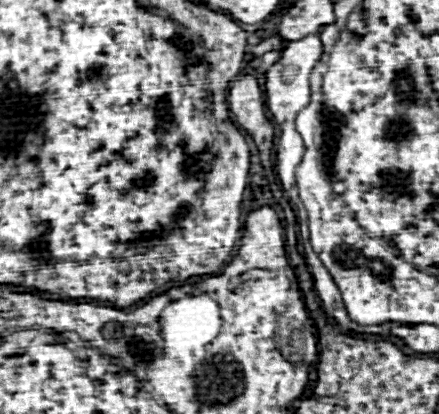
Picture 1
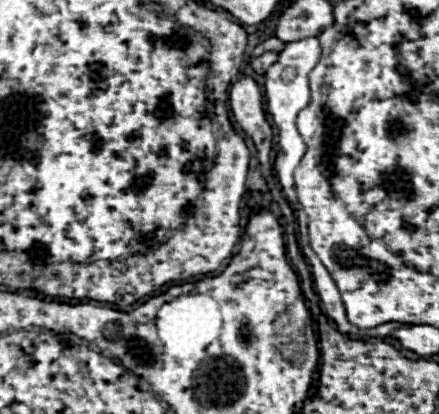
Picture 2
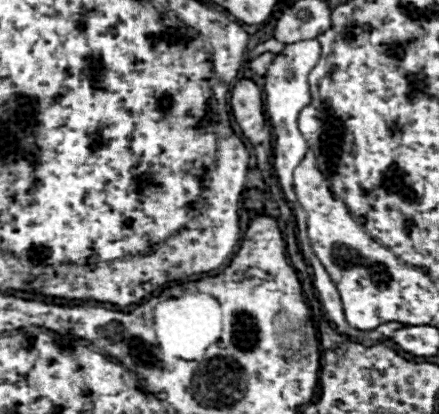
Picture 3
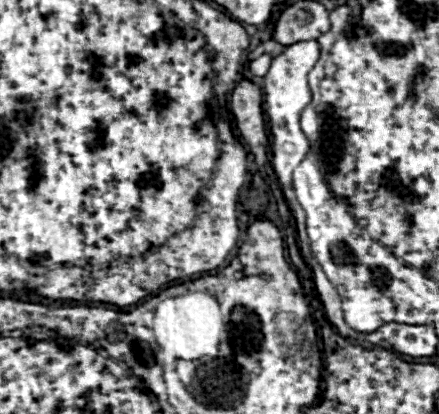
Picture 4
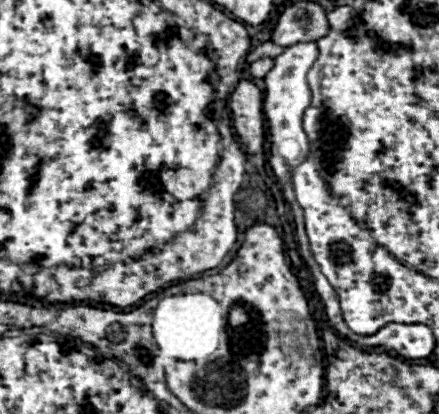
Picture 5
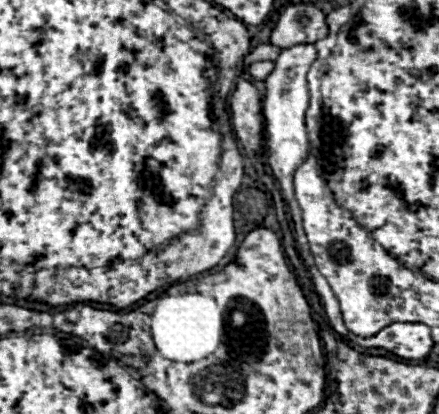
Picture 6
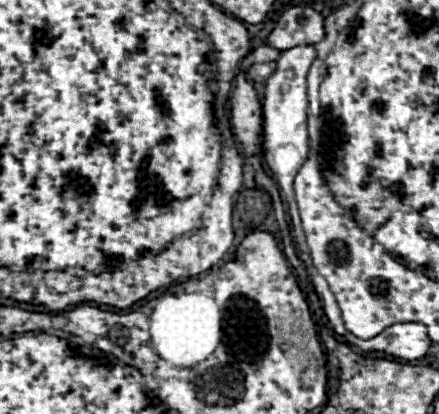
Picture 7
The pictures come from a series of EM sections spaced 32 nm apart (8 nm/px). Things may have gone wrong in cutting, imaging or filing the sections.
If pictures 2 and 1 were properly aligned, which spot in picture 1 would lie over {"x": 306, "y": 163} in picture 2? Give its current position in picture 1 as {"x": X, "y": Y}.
{"x": 306, "y": 163}

